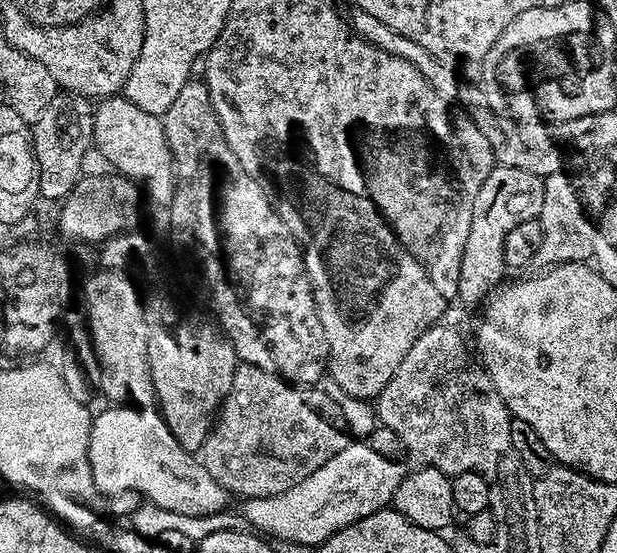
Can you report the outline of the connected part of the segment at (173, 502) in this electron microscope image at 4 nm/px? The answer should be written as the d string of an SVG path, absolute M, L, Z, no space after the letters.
M109 405L106 411L97 411L93 416L91 433L89 434L89 464L91 477L95 481L98 492L102 496L112 497L133 491L142 500L154 503L161 511L174 511L185 519L201 519L204 515L217 515L231 500L230 492L207 473L200 458L194 452L183 449L179 441L167 429L165 418L160 410L149 405Z

